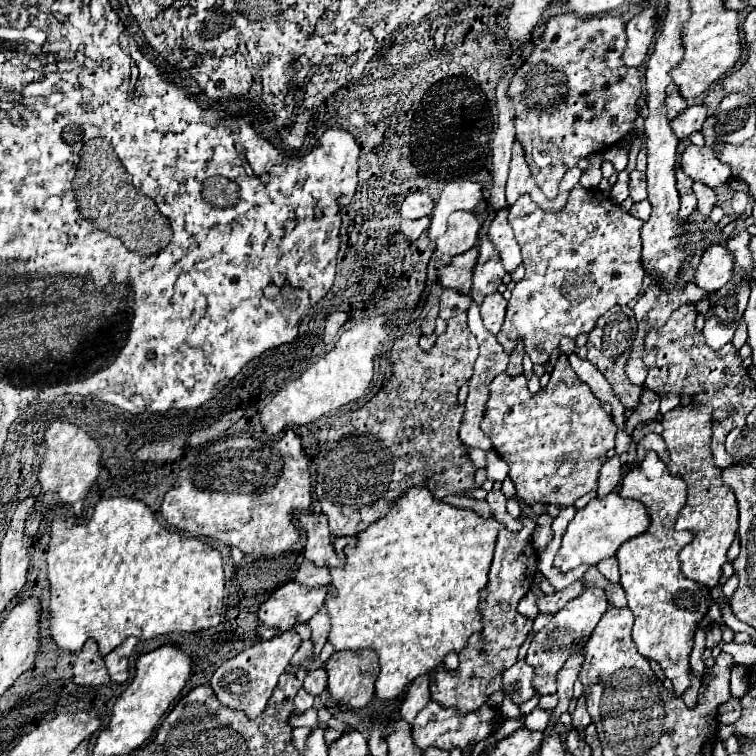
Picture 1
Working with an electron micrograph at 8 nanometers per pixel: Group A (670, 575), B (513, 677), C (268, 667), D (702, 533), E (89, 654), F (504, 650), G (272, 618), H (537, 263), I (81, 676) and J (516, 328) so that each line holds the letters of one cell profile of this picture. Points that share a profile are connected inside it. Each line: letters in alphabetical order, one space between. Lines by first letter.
A
B
C
D
E I
F
G
H J

